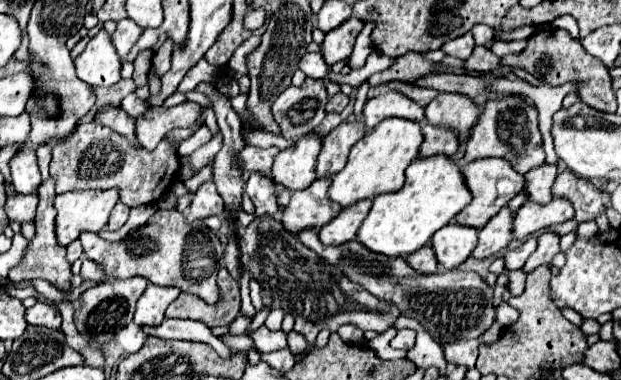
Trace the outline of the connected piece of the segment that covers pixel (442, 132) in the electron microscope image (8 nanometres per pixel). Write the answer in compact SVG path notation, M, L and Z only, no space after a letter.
M425 123L423 135L425 135L425 141L421 145L419 155L425 155L425 157L431 157L435 153L455 155L459 145L461 145L461 139L457 137L457 131L453 131L449 127L437 127L437 125L431 127L429 123Z

